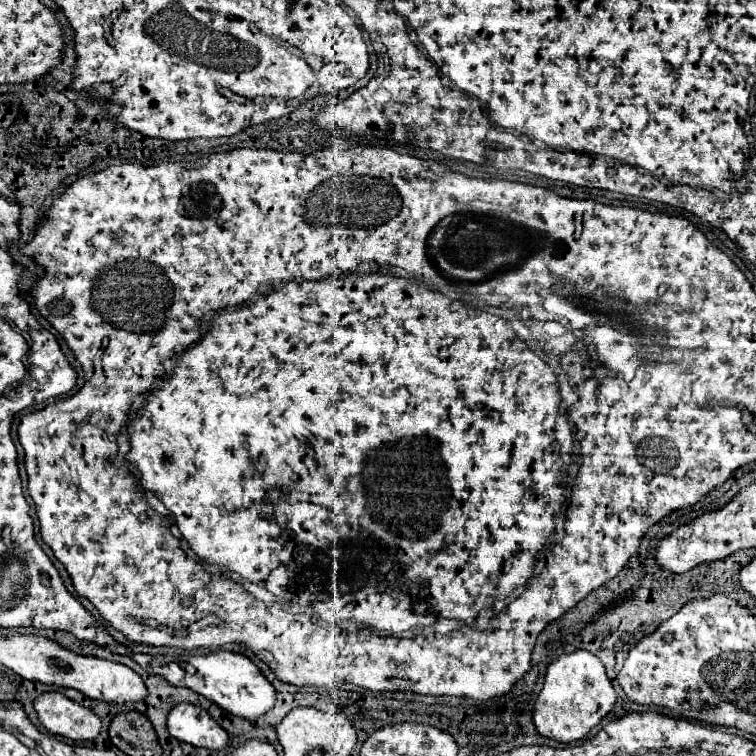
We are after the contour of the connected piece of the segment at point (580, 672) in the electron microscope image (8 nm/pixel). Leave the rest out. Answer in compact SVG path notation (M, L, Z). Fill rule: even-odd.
M575 650L571 654L563 654L559 660L547 666L543 690L535 700L533 722L541 736L571 744L585 738L589 730L613 710L615 700L615 688L611 686L601 660L587 650Z

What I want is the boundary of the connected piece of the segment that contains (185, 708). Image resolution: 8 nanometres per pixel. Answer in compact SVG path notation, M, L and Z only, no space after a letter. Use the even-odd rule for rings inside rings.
M179 704L167 716L169 734L177 740L183 740L193 746L221 750L229 742L229 734L209 716L201 706Z

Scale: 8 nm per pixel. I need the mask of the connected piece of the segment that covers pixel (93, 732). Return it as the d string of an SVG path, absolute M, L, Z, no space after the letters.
M61 692L39 694L33 702L41 724L57 734L71 740L93 740L101 732L101 720L89 708L73 702Z

